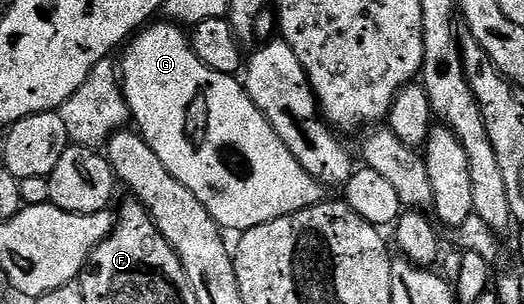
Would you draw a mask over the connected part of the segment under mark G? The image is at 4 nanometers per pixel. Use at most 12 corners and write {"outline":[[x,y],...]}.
{"outline":[[170,21],[122,52],[149,149],[228,232],[324,202]]}

